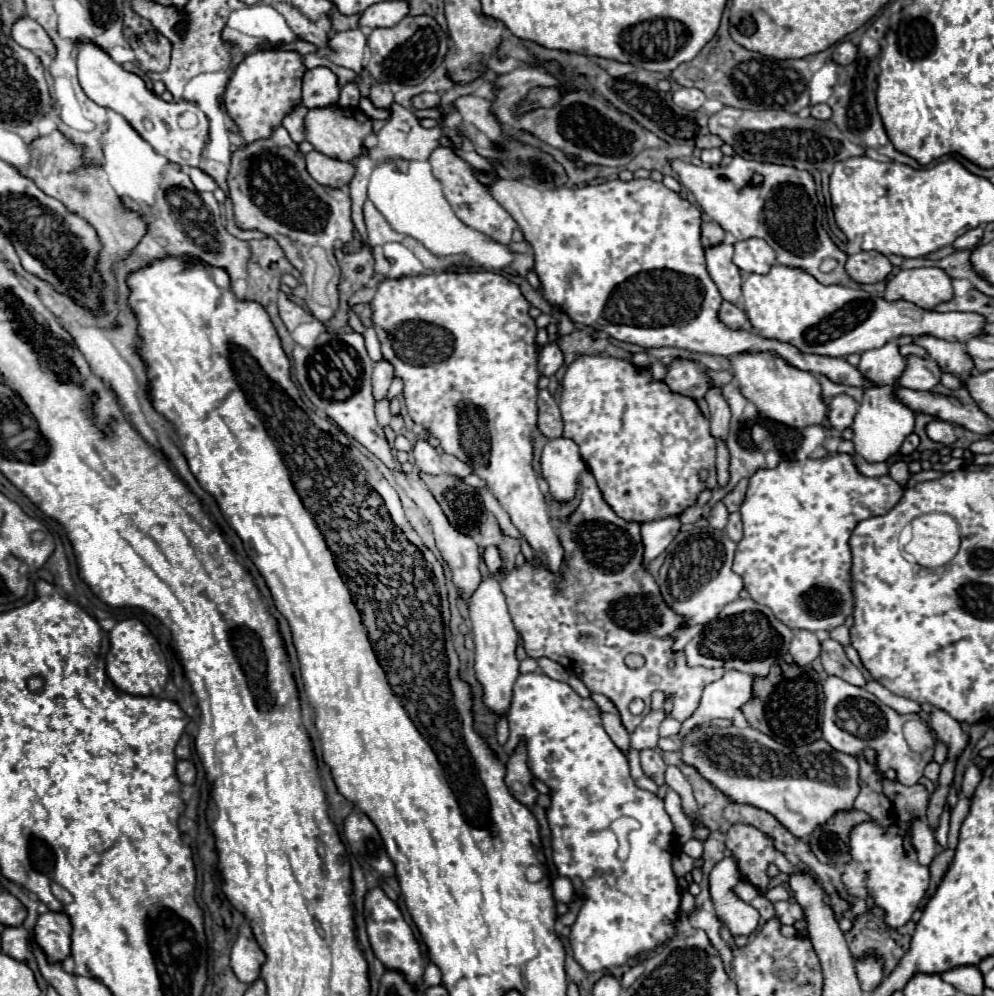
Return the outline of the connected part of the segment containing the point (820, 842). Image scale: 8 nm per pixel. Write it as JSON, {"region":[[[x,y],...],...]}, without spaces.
{"region":[[[858,809],[850,811],[838,811],[830,821],[814,829],[810,835],[812,839],[812,851],[822,863],[830,865],[842,865],[850,861],[850,849],[848,849],[848,833],[854,825],[866,821],[868,815]]]}

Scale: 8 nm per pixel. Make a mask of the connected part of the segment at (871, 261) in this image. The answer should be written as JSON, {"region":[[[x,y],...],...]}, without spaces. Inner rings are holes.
{"region":[[[860,251],[856,255],[848,255],[846,273],[856,283],[878,283],[884,281],[892,271],[886,255],[878,251]]]}

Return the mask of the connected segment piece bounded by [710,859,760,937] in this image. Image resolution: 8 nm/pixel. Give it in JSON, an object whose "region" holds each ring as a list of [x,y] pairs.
{"region":[[[722,859],[720,863],[716,863],[716,867],[710,873],[710,895],[712,895],[714,911],[718,919],[722,919],[728,925],[734,937],[750,935],[752,931],[756,931],[760,921],[758,911],[752,905],[740,901],[732,893],[732,887],[738,881],[740,881],[738,865],[732,859]]]}

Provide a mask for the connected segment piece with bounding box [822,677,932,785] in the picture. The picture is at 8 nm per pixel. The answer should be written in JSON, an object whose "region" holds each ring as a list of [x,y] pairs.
{"region":[[[828,677],[824,681],[824,719],[822,719],[822,737],[836,749],[836,751],[842,751],[842,753],[848,753],[848,755],[856,755],[860,753],[864,747],[872,747],[878,751],[878,767],[882,771],[888,771],[894,769],[898,773],[898,781],[904,783],[904,785],[914,785],[920,781],[922,777],[922,771],[926,767],[926,763],[932,761],[932,749],[924,751],[924,753],[914,753],[908,743],[904,741],[904,735],[902,735],[902,727],[900,727],[900,721],[902,717],[892,711],[890,707],[882,705],[872,693],[868,693],[866,689],[862,687],[854,687],[846,681],[842,681],[840,677]]]}

